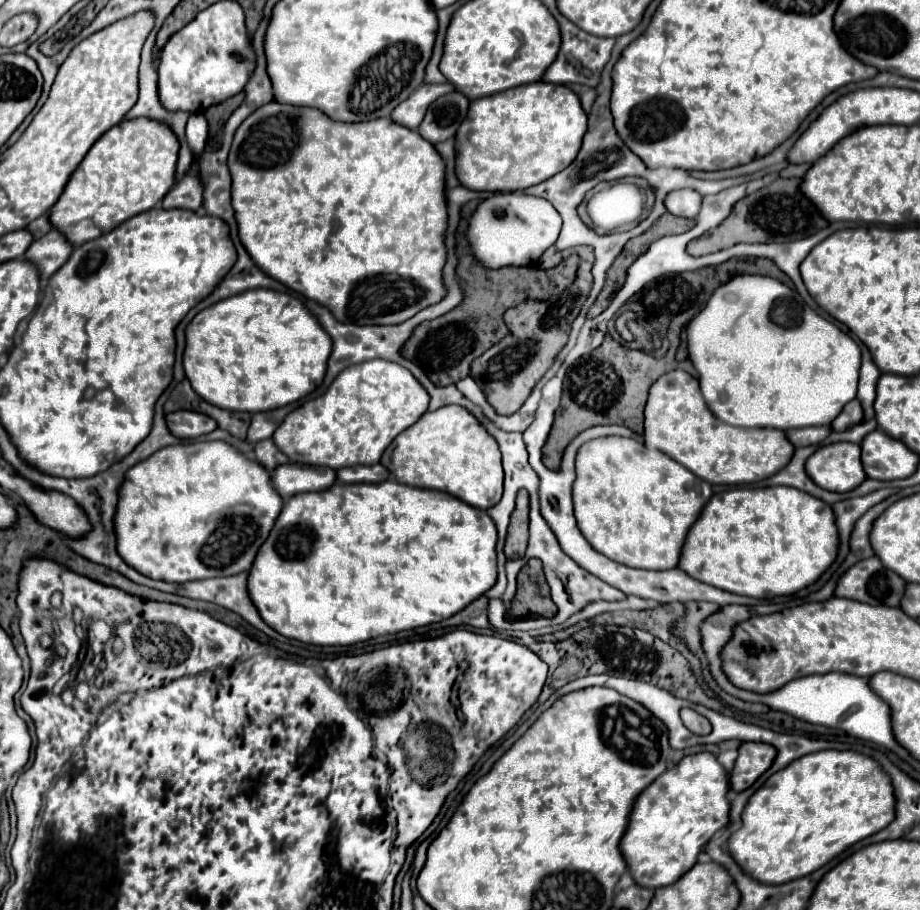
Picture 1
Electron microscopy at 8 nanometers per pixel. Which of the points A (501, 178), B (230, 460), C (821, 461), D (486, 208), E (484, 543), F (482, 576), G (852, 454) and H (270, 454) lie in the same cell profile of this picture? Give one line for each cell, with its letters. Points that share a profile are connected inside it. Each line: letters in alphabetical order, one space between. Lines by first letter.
A
B
C G
D
E F
H

